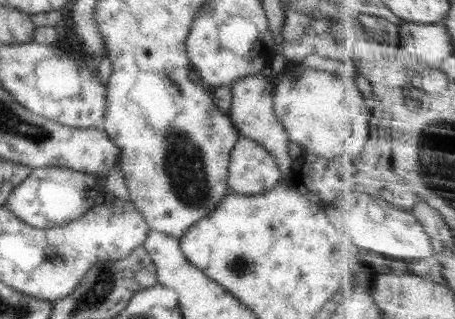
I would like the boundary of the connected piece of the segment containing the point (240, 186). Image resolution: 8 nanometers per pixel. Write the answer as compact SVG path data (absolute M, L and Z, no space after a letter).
M241 137L232 150L228 185L233 193L255 195L286 184L276 159L254 140Z

